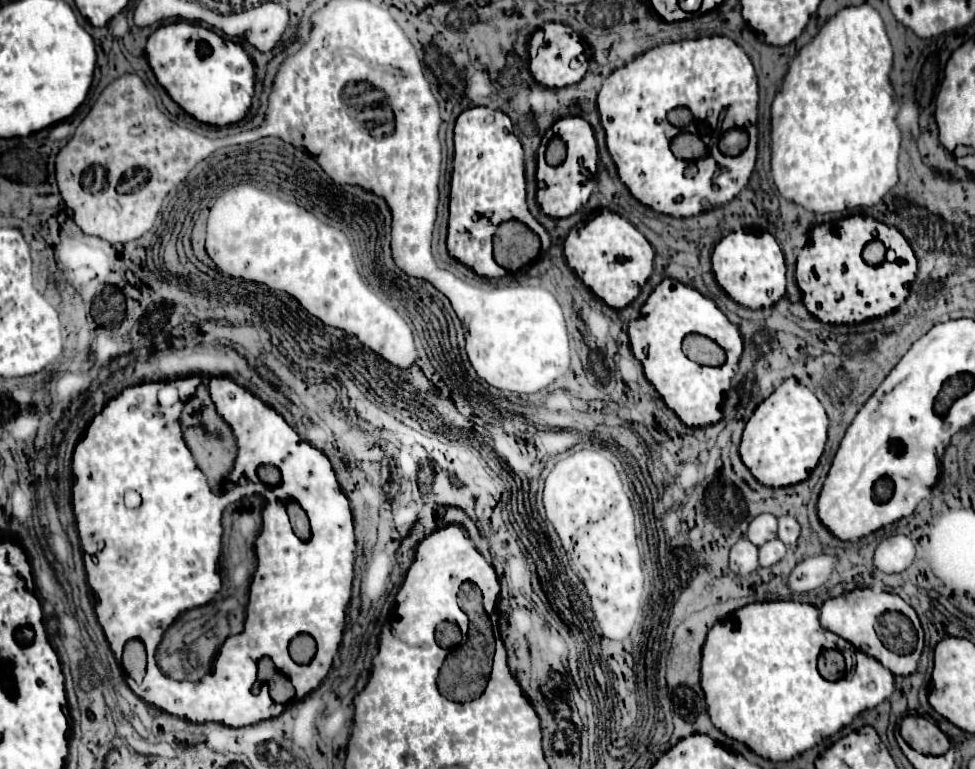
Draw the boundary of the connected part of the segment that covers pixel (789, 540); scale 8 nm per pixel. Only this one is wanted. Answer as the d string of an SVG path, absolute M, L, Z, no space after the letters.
M790 516L778 518L778 538L780 538L786 546L796 544L798 536L800 536L800 524L798 524L794 518L790 518Z

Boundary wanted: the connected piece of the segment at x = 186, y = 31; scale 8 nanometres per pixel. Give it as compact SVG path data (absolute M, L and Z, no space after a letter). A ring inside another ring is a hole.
M172 22L150 34L146 58L168 96L196 120L212 126L228 126L248 114L254 94L254 64L240 44L220 38L194 22ZM202 42L208 44L210 54L216 48L216 58L200 56L198 48Z

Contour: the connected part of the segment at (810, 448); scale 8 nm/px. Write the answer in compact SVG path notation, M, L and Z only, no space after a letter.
M796 378L784 380L750 416L740 442L740 456L752 476L772 488L792 486L810 476L826 444L828 416L820 400Z

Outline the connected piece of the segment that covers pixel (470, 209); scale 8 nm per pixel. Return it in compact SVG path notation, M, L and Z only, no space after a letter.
M474 106L460 112L454 126L448 254L480 276L504 276L506 270L492 258L492 234L496 226L506 220L520 220L536 234L546 234L546 238L550 238L526 206L524 150L514 134L512 120L502 110Z

